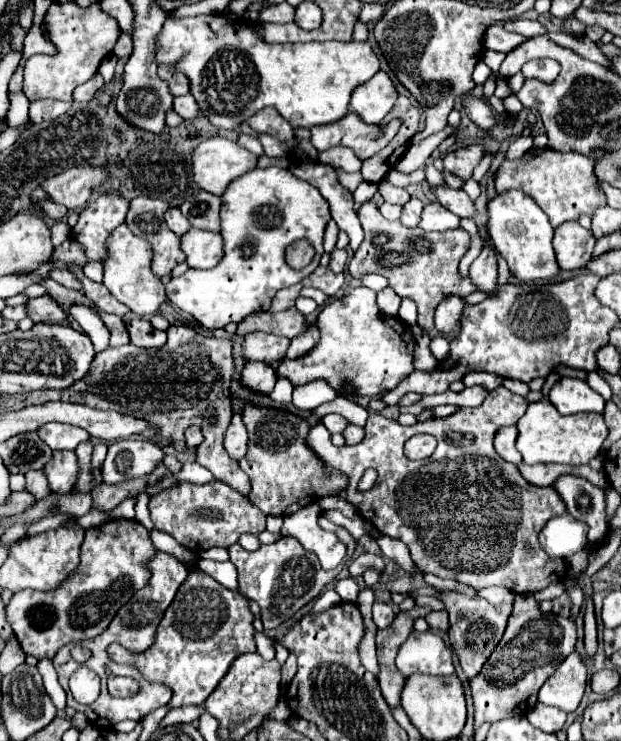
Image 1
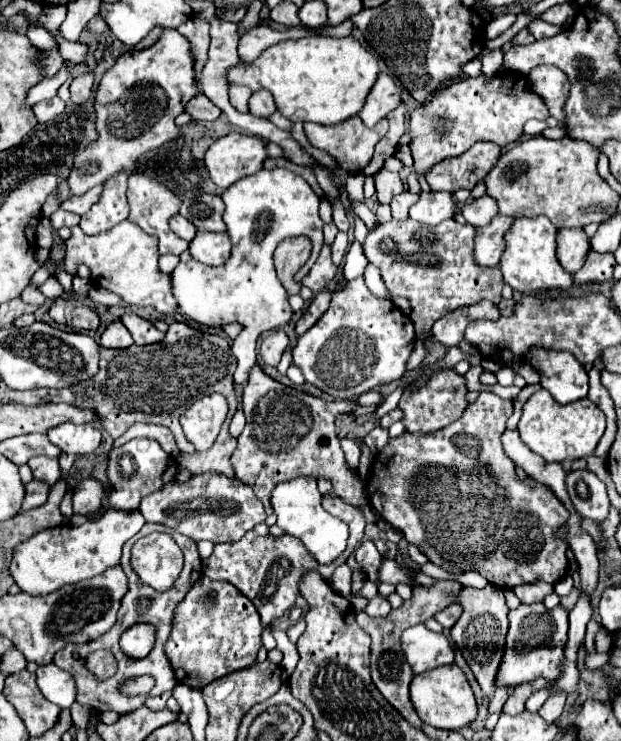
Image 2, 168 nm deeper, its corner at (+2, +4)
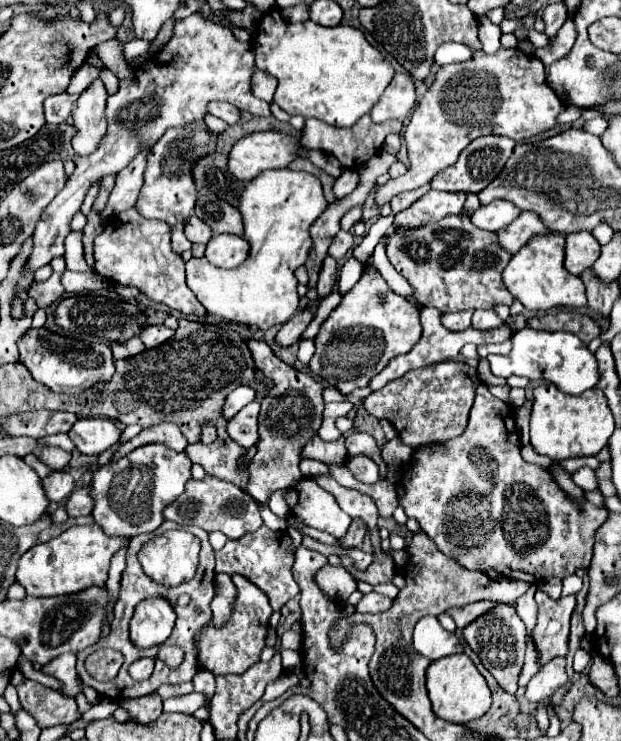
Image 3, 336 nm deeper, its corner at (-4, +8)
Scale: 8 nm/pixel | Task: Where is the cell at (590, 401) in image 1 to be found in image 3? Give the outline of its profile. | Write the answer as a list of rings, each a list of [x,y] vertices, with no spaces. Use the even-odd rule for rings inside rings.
[[[524,327],[512,335],[510,355],[488,355],[488,361],[490,371],[498,377],[520,375],[528,377],[530,381],[548,381],[568,395],[580,395],[598,383],[598,363],[594,353],[590,353],[586,343],[582,343],[576,335],[566,331],[550,333]]]

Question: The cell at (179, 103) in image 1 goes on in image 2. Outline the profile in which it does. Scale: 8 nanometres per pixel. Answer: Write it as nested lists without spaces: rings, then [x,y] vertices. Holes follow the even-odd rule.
[[[202,93],[194,95],[186,105],[184,105],[184,111],[190,113],[190,117],[194,121],[214,121],[220,117],[220,109]]]

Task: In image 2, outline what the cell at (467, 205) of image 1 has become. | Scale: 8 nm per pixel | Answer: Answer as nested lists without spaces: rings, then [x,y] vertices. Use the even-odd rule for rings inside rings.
[[[484,195],[484,197],[480,197],[480,199],[468,199],[464,205],[462,205],[462,217],[470,223],[470,225],[474,225],[474,227],[482,227],[482,225],[488,225],[490,223],[490,219],[496,215],[496,211],[498,211],[498,205],[496,205],[496,201],[492,199],[492,197],[488,197],[488,195]]]

